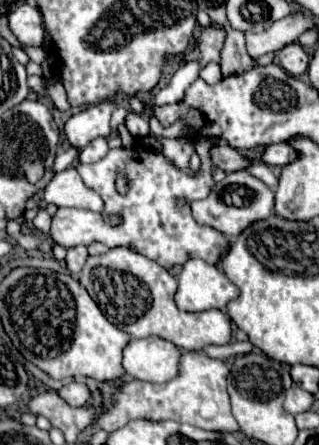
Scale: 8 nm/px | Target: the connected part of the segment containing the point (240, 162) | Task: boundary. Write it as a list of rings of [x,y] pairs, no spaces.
[[[212,145],[210,147],[210,159],[214,167],[220,167],[226,173],[244,169],[250,161],[246,157],[242,157],[236,149],[232,149],[230,145]]]

